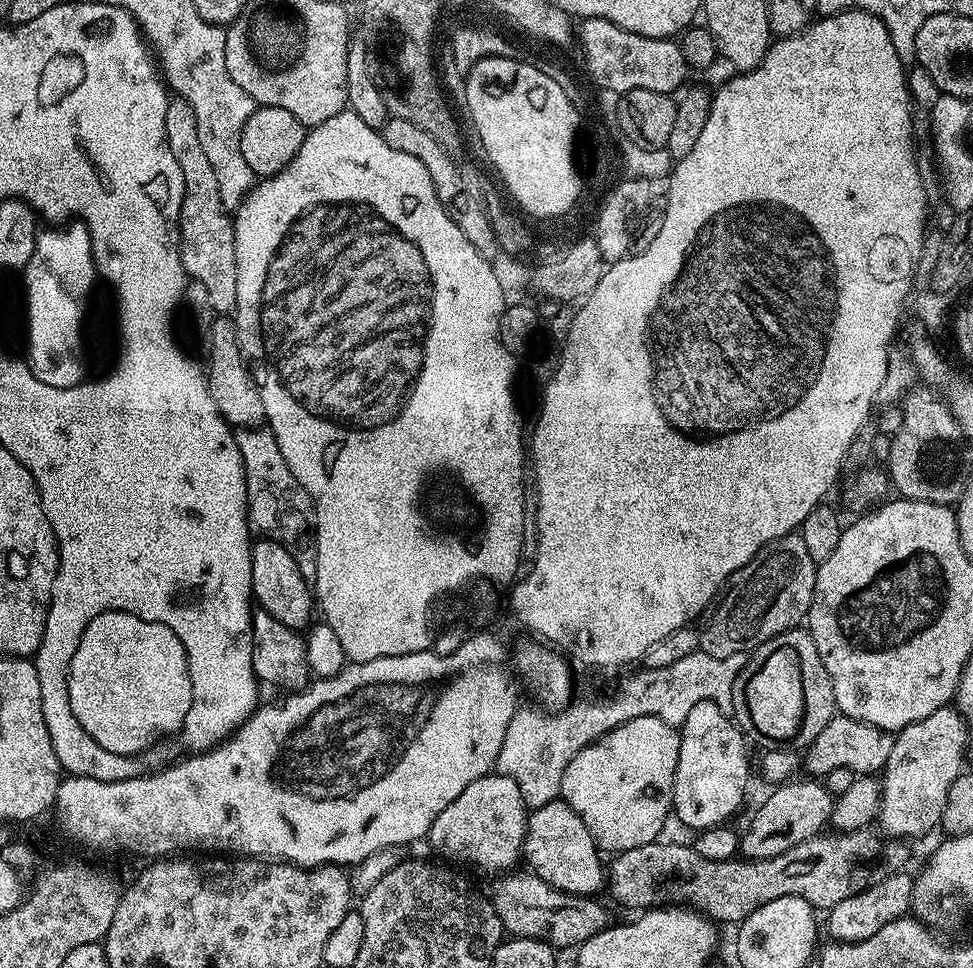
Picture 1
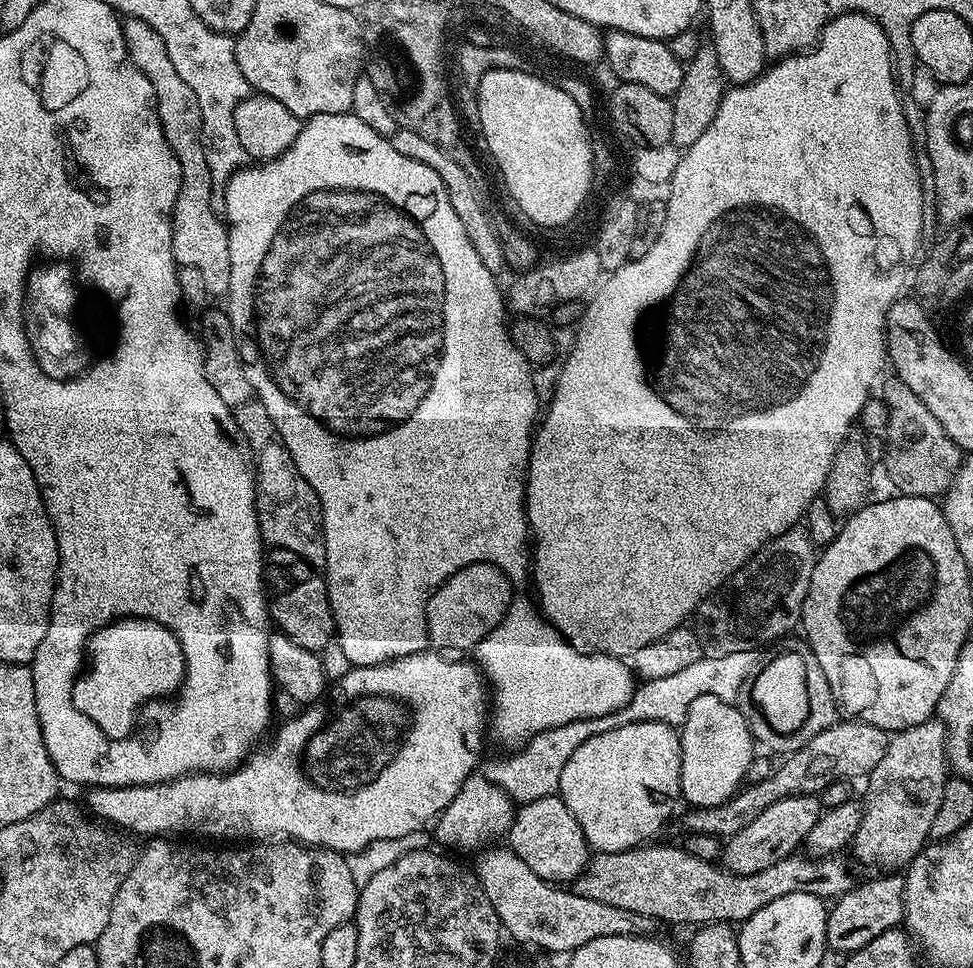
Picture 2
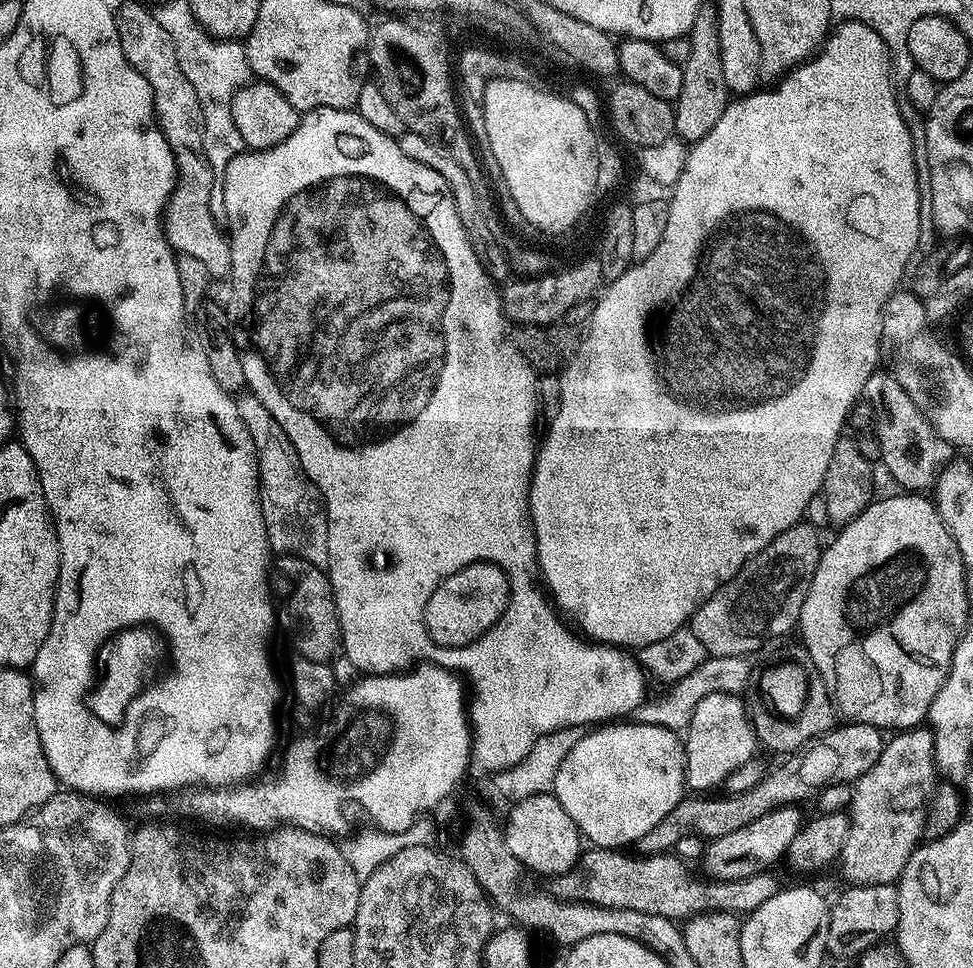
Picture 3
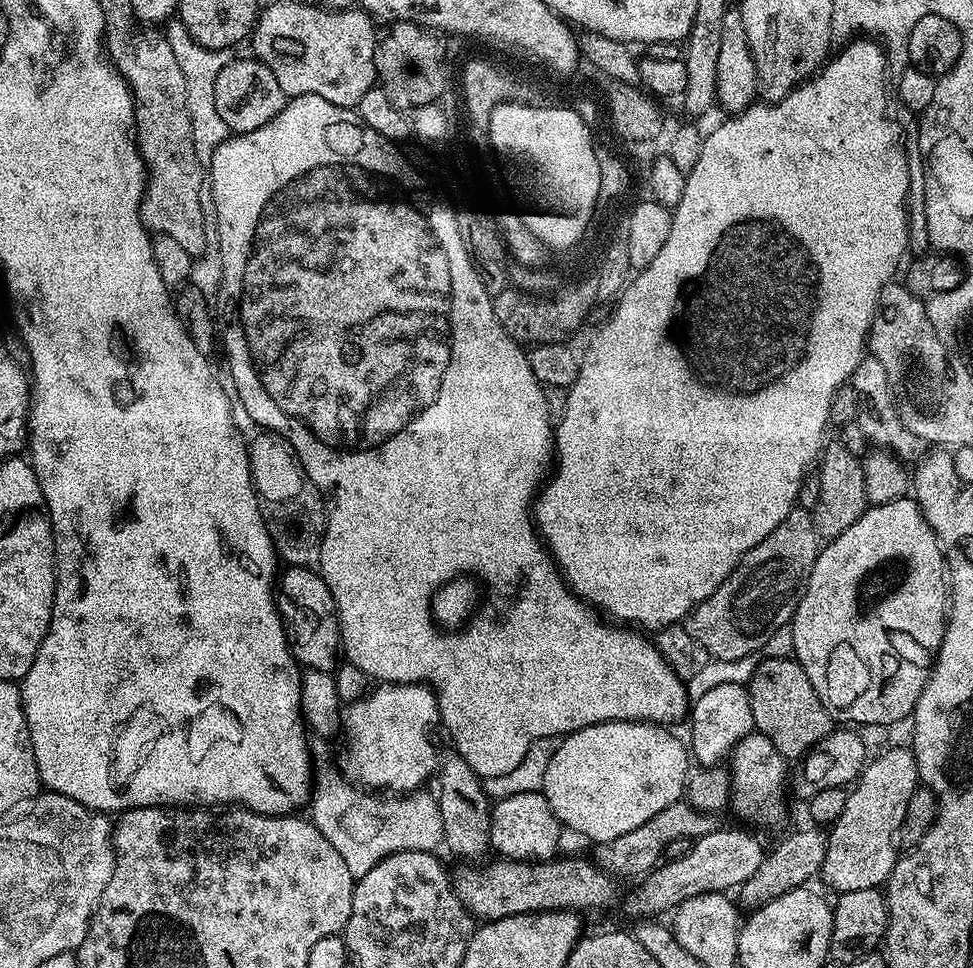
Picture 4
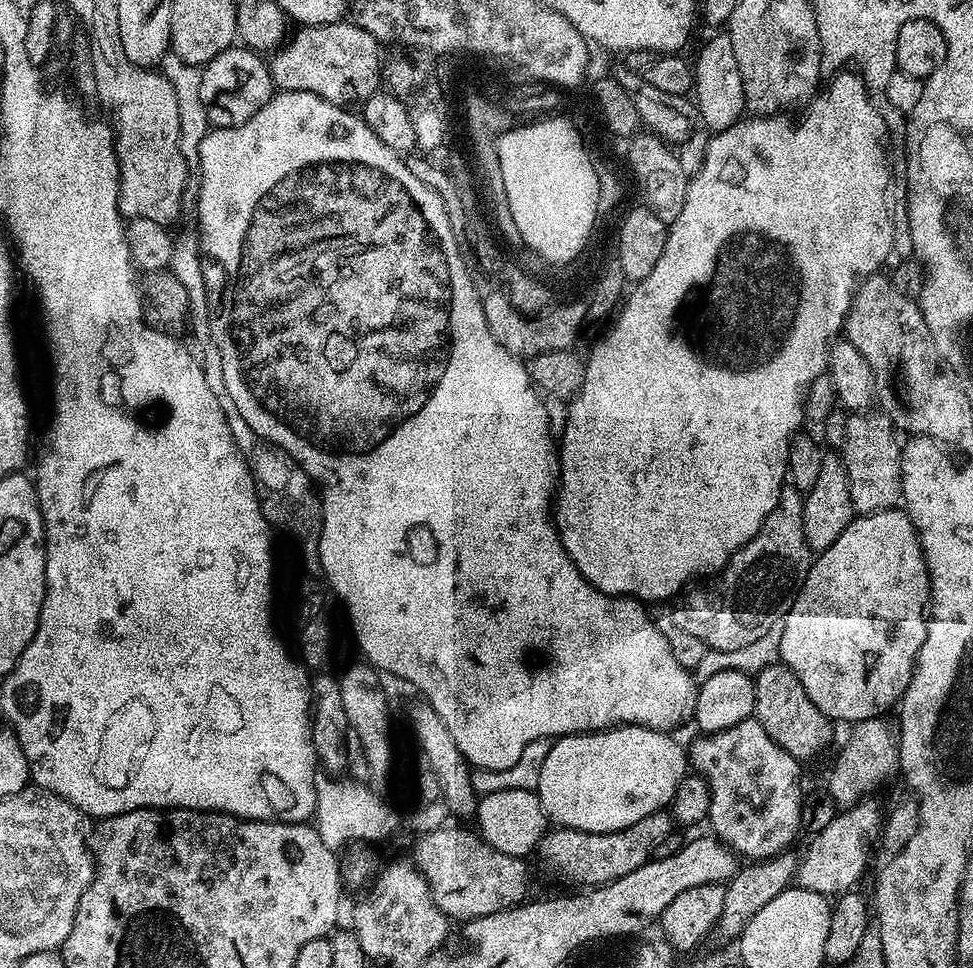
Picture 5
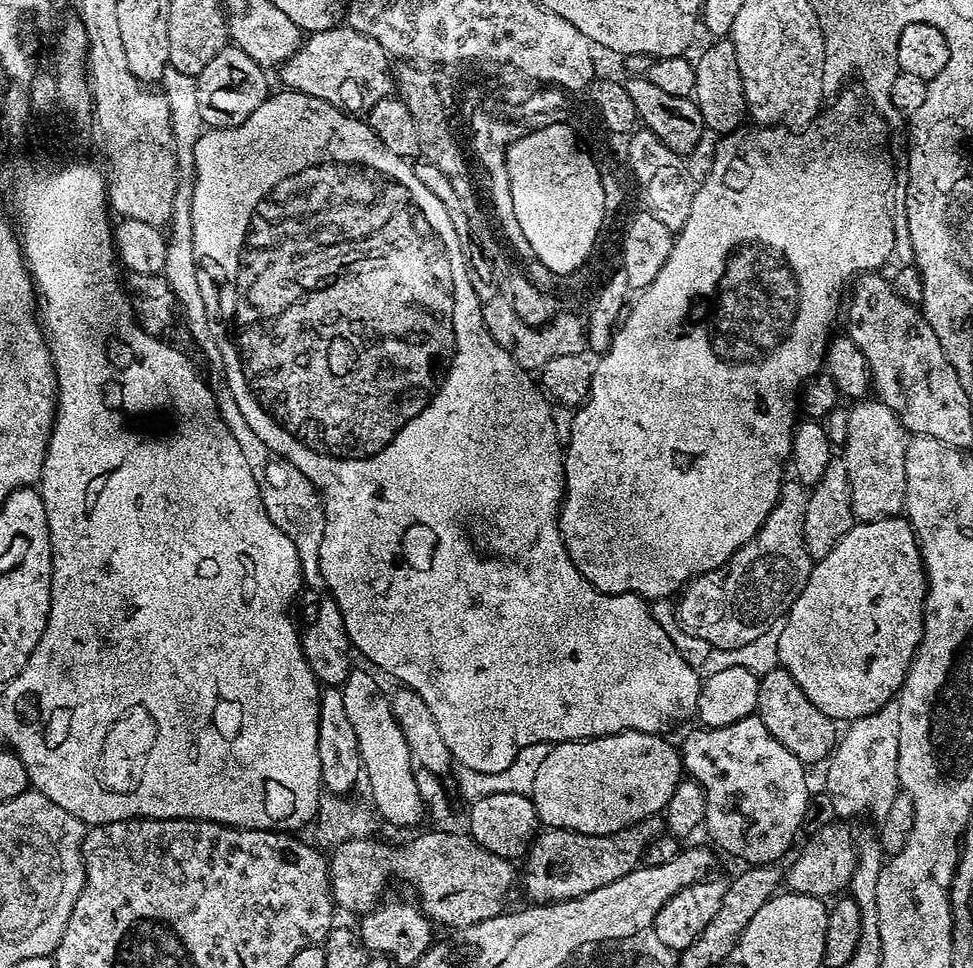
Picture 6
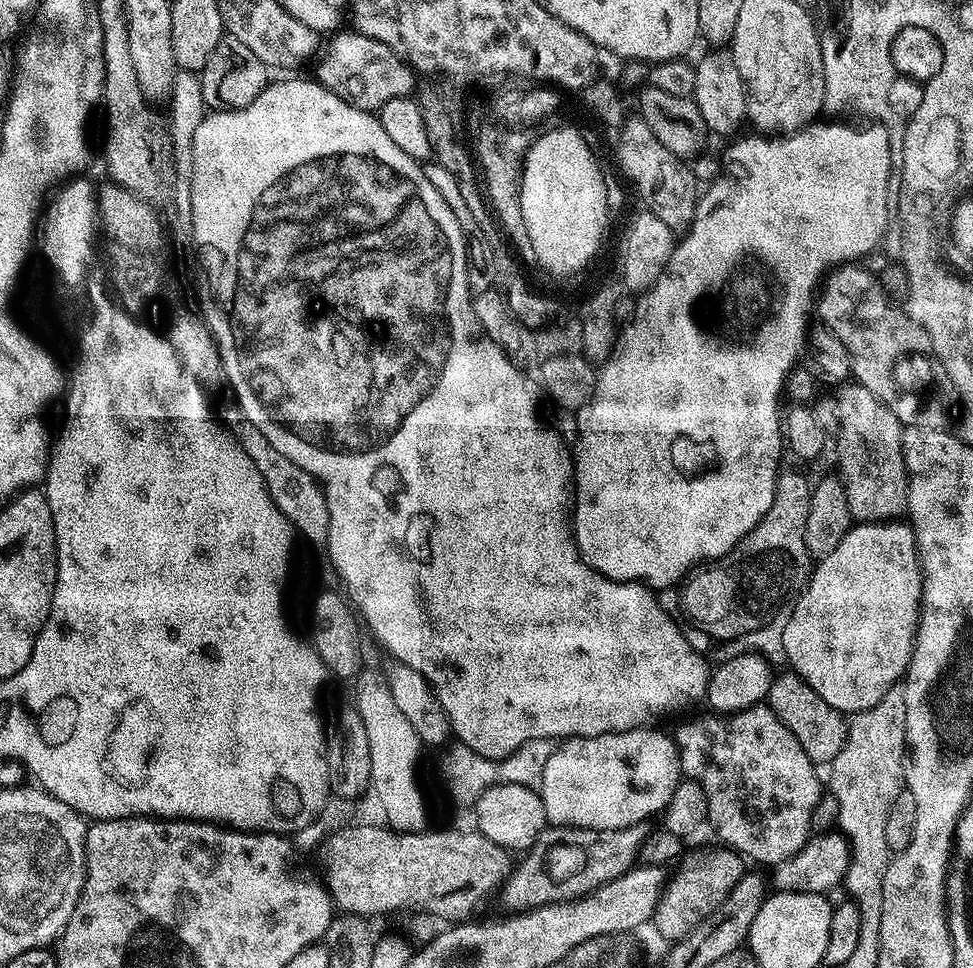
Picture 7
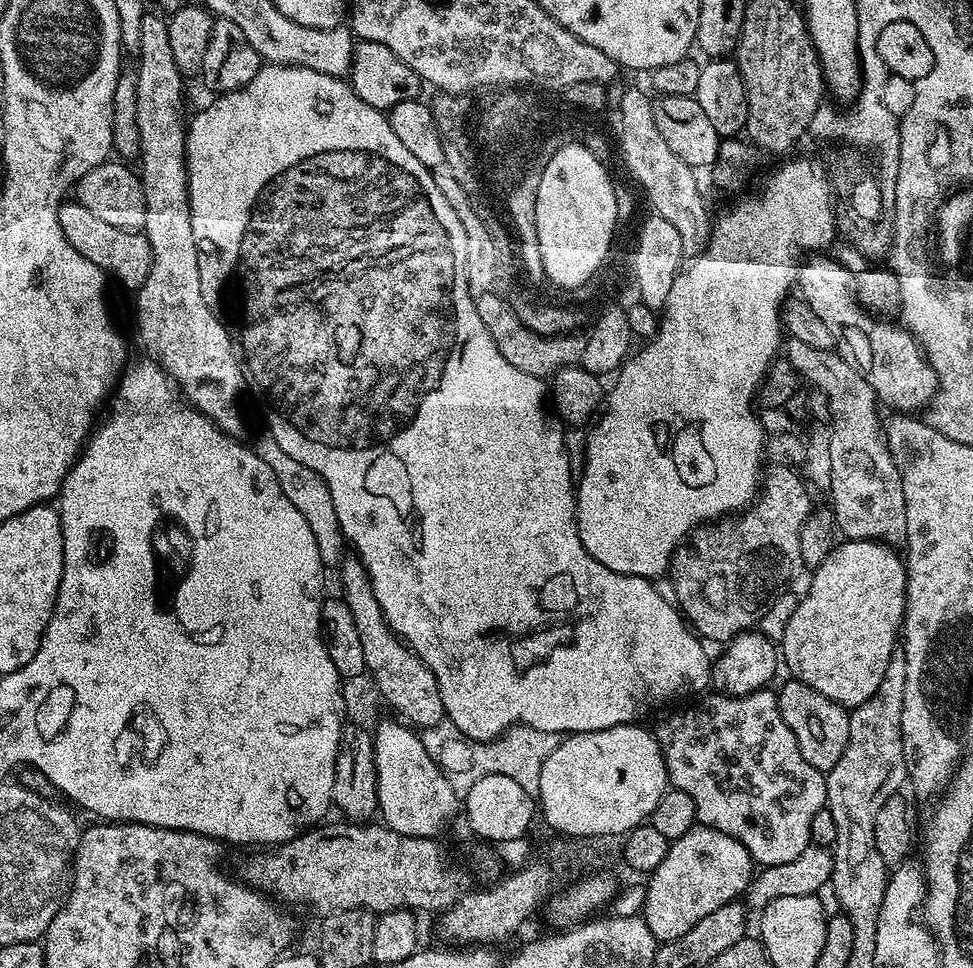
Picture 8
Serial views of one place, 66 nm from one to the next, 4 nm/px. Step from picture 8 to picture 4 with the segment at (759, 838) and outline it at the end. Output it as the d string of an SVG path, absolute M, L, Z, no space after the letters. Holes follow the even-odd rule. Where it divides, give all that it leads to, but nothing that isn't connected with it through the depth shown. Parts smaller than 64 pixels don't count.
M753 730L752 733L749 734L749 736L747 736L746 738L742 738L739 742L736 743L735 748L733 748L730 753L730 761L731 760L732 764L730 763L730 771L732 773L732 778L734 781L732 785L732 799L730 801L731 811L734 810L737 812L738 815L741 816L742 819L749 820L749 822L752 824L757 824L757 826L752 825L755 826L757 829L778 827L779 824L782 823L783 820L786 819L788 816L788 804L786 801L784 801L784 788L786 792L786 785L789 783L790 780L790 768L788 772L789 761L782 755L780 751L778 751L778 749L776 749L776 747L774 746L774 742L770 742L770 738L766 738L762 735L762 733L755 730Z

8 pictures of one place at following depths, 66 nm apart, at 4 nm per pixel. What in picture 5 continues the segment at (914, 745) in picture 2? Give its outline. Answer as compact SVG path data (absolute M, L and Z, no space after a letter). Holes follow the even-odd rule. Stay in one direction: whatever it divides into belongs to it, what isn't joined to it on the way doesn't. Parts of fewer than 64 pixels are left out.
M872 798L858 800L837 811L834 822L830 822L826 830L811 837L812 845L809 846L808 853L802 856L795 883L806 890L817 892L819 896L829 898L853 891L868 868L868 855L871 854L872 847L877 847L885 817L885 813L880 813L879 806Z

